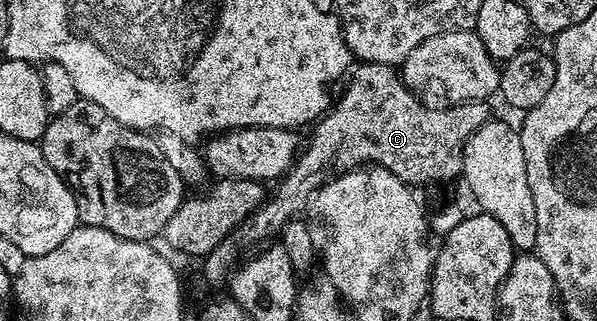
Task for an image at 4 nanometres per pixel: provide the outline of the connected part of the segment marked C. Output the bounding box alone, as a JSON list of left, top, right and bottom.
[200,62,491,288]

